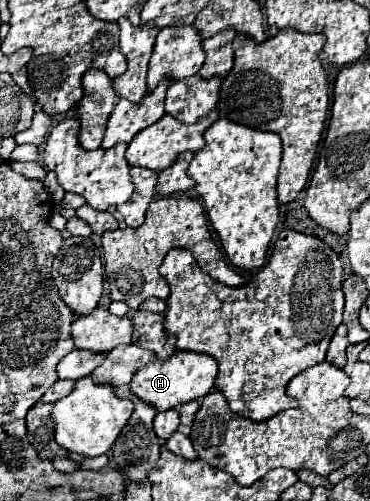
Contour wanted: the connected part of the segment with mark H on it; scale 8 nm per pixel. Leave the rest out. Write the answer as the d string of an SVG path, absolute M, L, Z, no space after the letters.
M176 352L166 362L156 360L138 370L138 374L134 374L130 382L130 392L138 396L142 402L154 406L158 412L166 412L190 400L204 398L212 390L216 374L218 374L218 364L214 362L214 358L198 352Z

